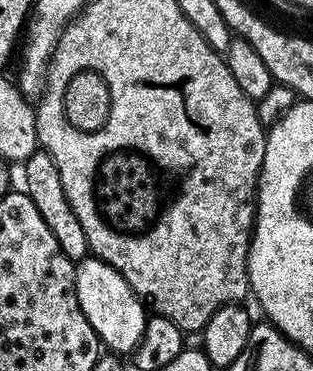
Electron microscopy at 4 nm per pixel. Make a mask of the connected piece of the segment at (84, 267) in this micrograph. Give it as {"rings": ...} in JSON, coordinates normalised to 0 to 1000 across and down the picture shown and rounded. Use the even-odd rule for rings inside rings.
{"rings":[[[313,695],[249,704],[240,717],[240,779],[259,836],[272,857],[284,857],[284,879],[297,879],[316,903],[316,925],[332,941],[396,954],[425,946],[441,927],[447,935],[473,844],[457,811],[371,722]]]}

